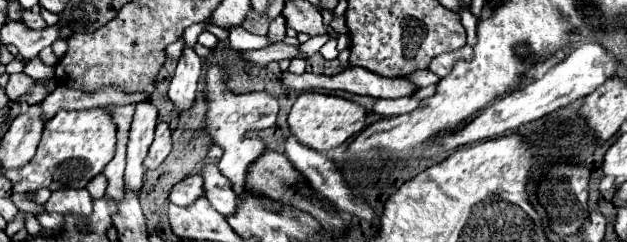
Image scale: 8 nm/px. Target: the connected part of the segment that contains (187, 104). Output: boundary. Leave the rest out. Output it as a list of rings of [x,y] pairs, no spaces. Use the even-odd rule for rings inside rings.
[[[186,47],[168,87],[168,99],[174,103],[178,113],[192,109],[196,99],[200,69],[202,69],[202,59],[190,47]]]

